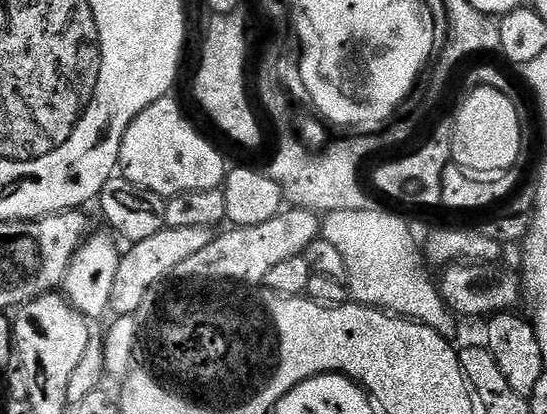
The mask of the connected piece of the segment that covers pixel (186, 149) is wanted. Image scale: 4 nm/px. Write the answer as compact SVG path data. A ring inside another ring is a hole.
M164 97L146 107L129 125L121 141L118 170L133 185L170 197L222 188L229 167L223 164L218 149L183 116L171 97Z

